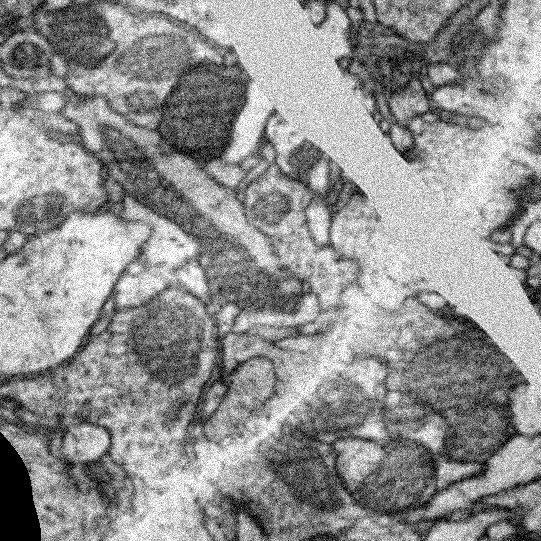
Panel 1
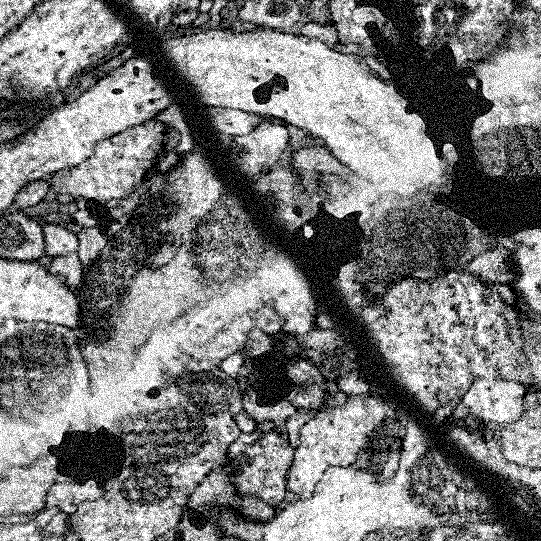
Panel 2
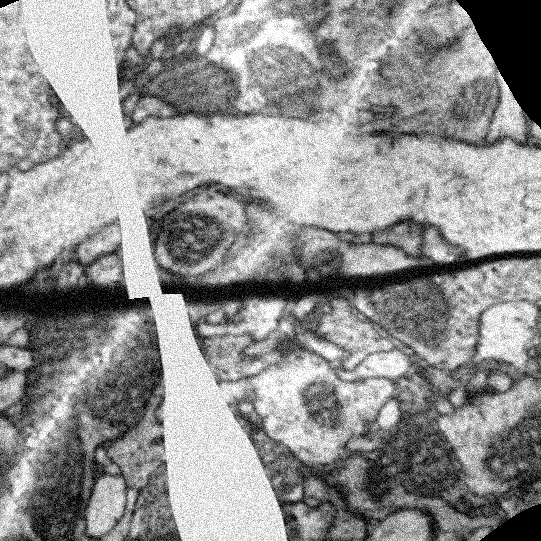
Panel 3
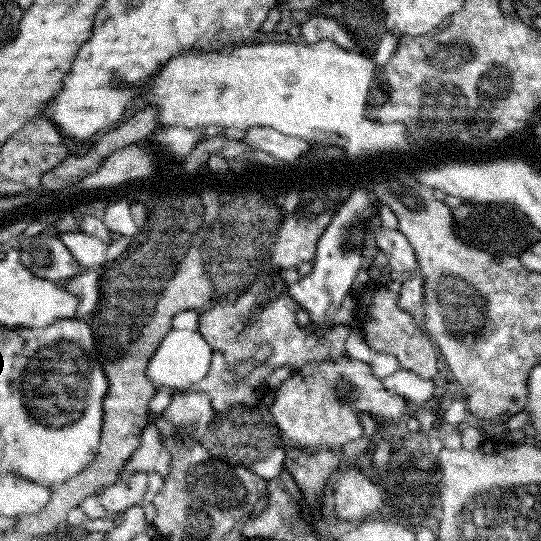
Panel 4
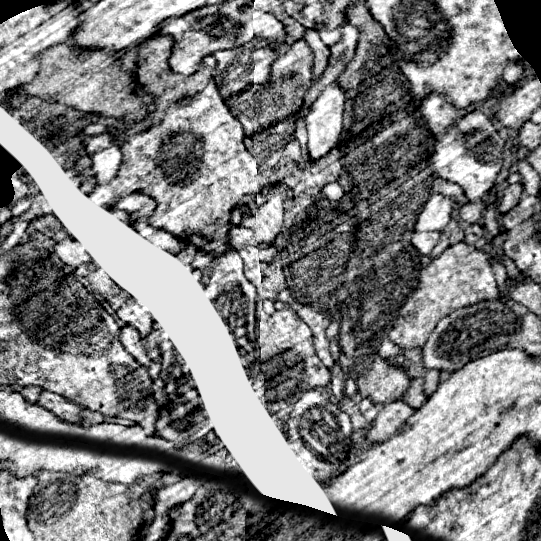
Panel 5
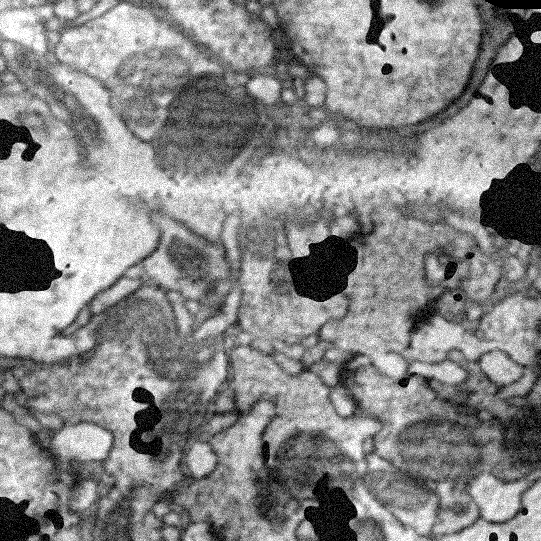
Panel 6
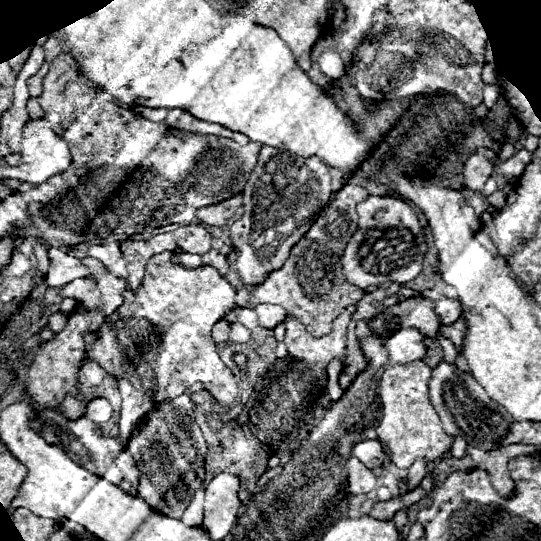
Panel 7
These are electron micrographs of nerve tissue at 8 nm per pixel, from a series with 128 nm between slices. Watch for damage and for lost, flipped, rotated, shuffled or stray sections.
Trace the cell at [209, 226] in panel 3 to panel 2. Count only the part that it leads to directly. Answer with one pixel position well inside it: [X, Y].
[250, 155]

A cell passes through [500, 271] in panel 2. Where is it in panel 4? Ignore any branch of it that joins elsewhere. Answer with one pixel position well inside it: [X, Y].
[536, 260]

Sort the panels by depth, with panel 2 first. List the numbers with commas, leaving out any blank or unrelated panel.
2, 4, 3, 5, 7, 6, 1

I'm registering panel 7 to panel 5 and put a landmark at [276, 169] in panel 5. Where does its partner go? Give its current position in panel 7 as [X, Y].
[206, 430]

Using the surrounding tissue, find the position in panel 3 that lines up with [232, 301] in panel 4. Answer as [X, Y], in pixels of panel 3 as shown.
[134, 420]

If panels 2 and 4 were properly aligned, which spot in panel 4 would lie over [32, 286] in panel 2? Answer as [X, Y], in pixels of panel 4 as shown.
[58, 293]

